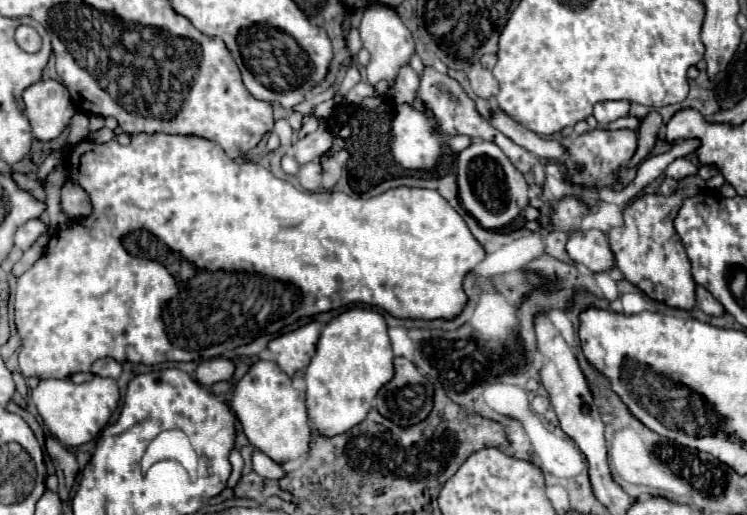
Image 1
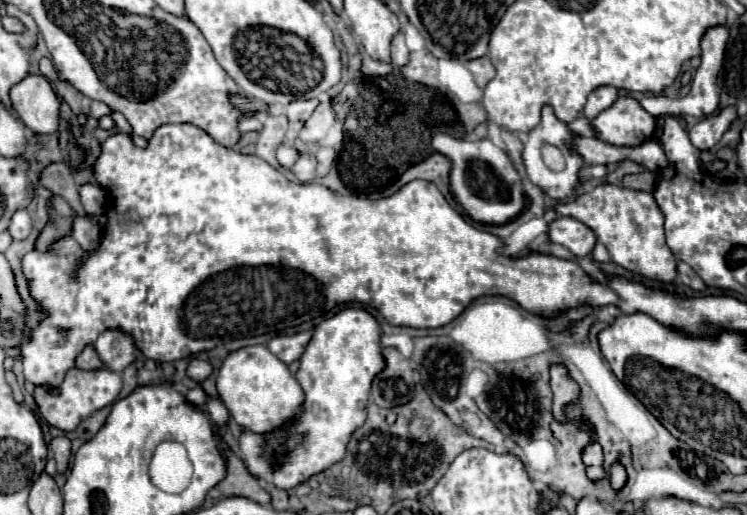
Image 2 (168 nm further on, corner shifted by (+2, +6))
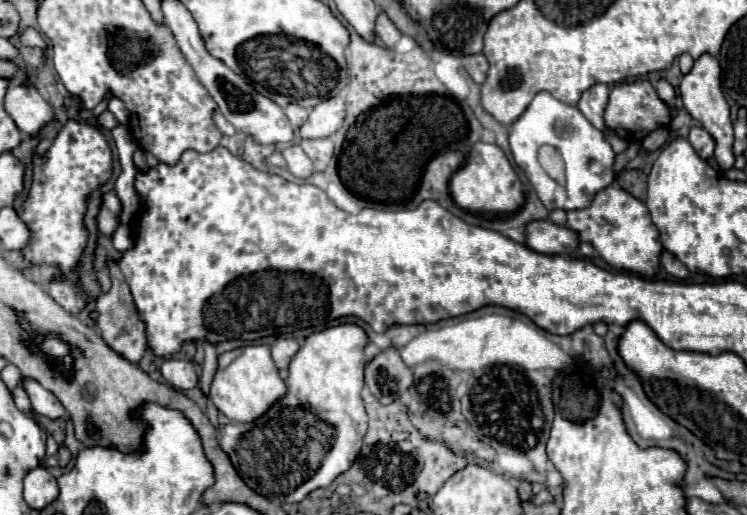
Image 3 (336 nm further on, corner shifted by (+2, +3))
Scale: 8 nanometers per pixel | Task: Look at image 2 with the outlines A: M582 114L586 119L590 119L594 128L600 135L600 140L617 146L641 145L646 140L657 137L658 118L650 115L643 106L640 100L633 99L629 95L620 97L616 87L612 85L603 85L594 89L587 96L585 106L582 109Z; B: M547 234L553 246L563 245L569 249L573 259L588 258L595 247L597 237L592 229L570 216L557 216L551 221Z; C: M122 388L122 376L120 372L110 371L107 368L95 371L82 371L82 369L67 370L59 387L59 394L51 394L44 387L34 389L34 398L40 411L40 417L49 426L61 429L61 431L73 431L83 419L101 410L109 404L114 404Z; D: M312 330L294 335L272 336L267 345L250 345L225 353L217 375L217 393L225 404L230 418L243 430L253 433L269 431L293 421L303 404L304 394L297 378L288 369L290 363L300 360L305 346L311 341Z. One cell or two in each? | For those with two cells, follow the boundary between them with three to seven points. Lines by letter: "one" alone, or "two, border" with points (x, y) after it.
A: two, border (619, 95), (608, 107), (601, 110), (591, 120)
B: one
C: one
D: two, border (265, 346), (276, 356), (287, 366)

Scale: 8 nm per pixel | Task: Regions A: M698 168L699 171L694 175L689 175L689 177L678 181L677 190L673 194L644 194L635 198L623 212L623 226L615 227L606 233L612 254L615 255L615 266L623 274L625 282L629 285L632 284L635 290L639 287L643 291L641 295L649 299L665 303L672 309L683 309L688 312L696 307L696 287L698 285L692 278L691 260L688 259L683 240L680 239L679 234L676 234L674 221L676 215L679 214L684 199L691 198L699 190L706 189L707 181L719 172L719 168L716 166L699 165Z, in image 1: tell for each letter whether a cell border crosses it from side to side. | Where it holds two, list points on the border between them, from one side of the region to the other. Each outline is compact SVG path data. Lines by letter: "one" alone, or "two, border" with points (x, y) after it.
A: one

